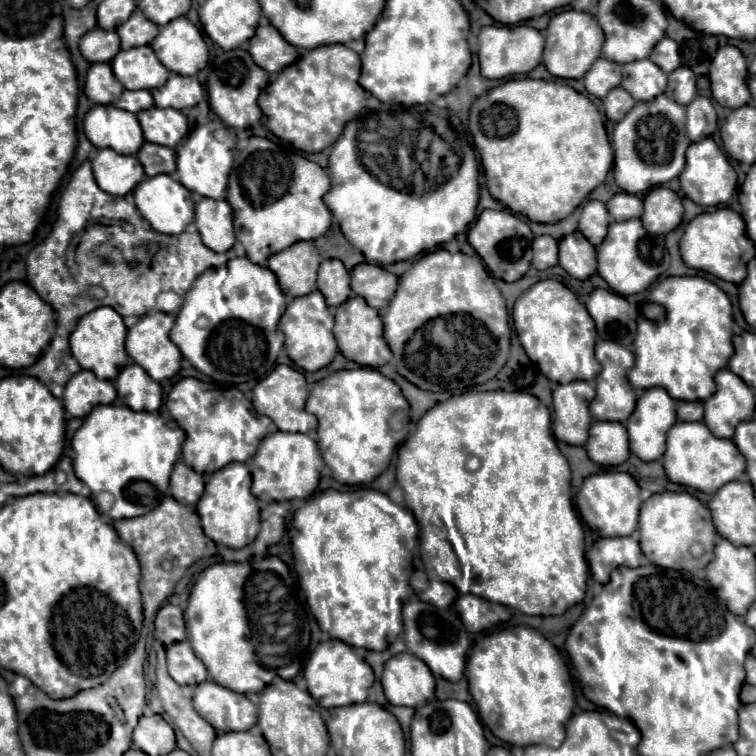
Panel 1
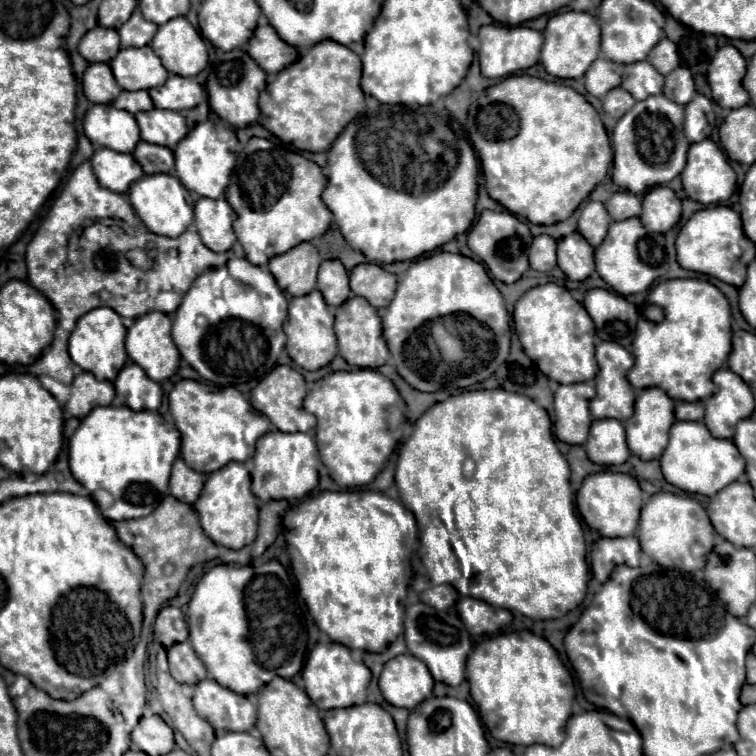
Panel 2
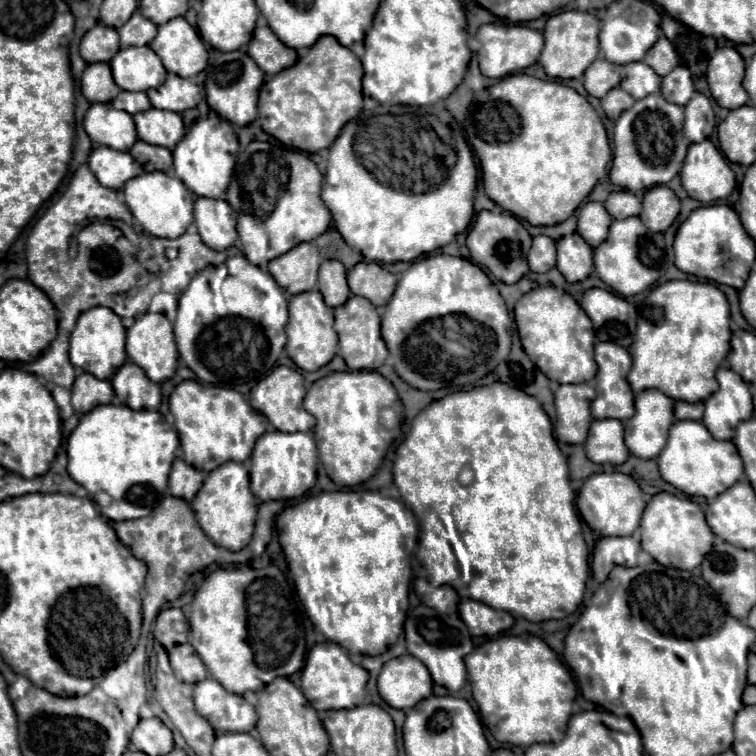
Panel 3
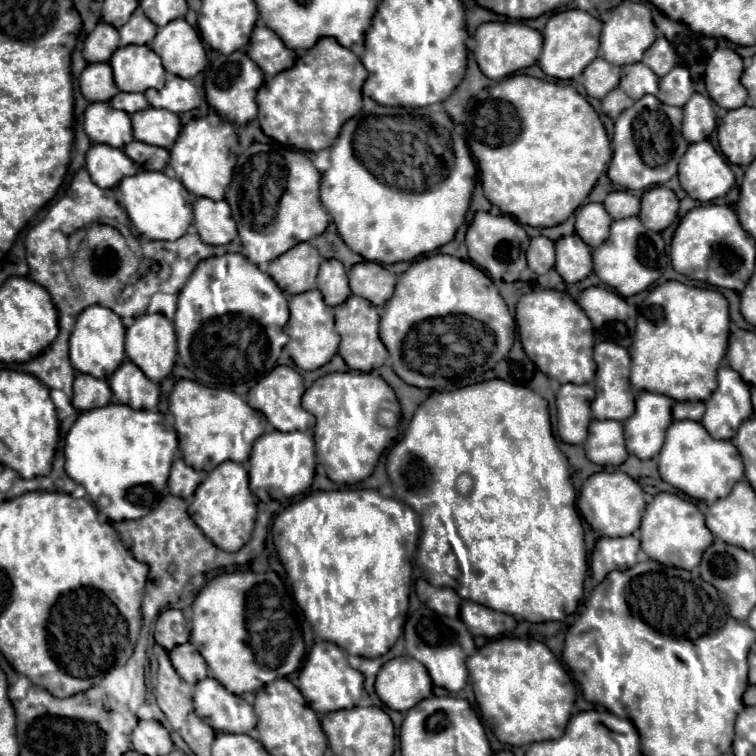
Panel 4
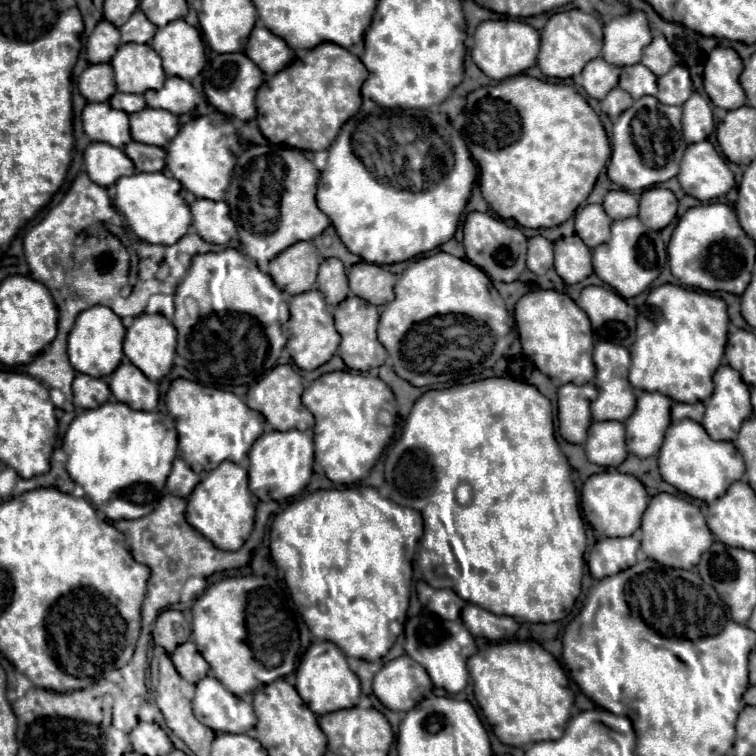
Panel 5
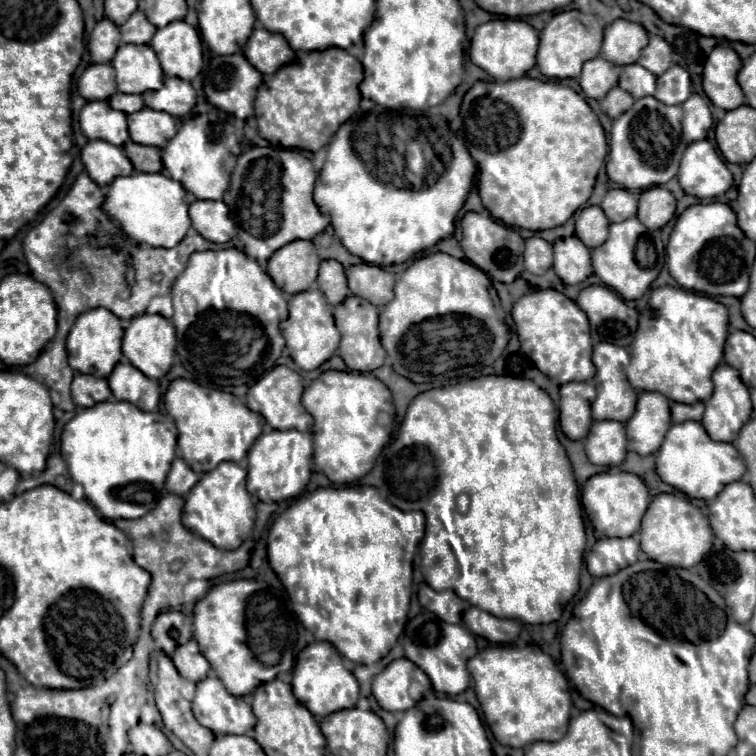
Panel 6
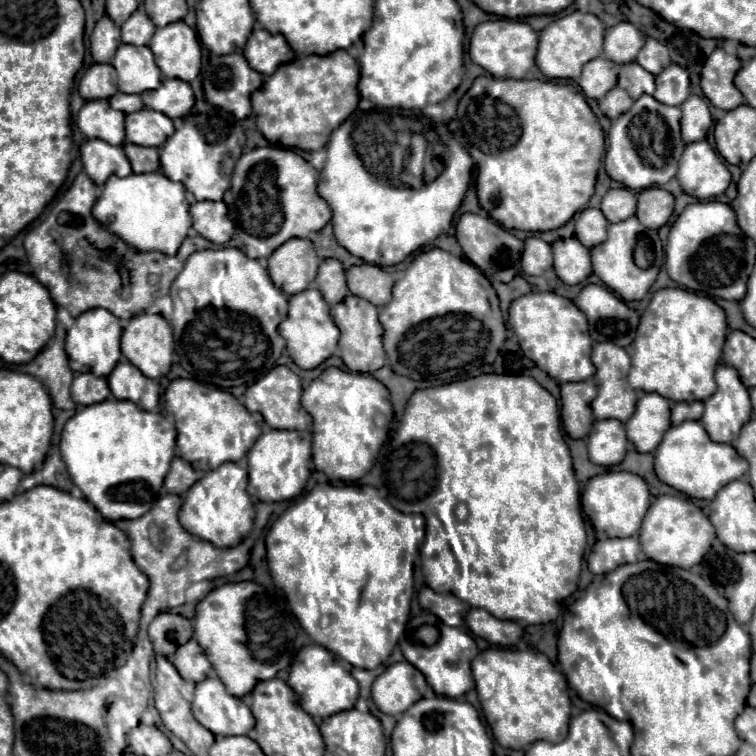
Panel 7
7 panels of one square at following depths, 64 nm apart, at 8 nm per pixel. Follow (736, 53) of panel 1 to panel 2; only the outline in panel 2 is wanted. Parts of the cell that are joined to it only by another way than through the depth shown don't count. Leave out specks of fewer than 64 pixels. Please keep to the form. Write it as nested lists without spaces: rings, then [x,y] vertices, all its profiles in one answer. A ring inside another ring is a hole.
[[[722,46],[708,66],[708,84],[712,98],[722,108],[740,108],[750,96],[742,88],[746,60],[734,46]]]

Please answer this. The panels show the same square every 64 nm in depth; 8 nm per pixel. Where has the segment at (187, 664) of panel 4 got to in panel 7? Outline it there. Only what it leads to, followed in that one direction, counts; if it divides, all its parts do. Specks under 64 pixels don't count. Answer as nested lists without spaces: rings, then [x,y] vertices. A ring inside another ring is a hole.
[[[194,638],[188,640],[188,644],[180,646],[170,656],[170,660],[172,664],[176,664],[176,670],[180,672],[180,676],[190,682],[202,682],[208,676],[208,672],[212,670],[212,666],[208,664],[208,658],[204,656],[204,652],[200,650]]]

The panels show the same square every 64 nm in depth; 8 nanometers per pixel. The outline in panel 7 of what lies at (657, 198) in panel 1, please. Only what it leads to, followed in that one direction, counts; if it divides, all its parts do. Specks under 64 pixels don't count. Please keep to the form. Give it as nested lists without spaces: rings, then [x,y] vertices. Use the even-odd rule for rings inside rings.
[[[646,188],[638,194],[636,218],[646,226],[658,230],[674,212],[674,196],[662,188]]]

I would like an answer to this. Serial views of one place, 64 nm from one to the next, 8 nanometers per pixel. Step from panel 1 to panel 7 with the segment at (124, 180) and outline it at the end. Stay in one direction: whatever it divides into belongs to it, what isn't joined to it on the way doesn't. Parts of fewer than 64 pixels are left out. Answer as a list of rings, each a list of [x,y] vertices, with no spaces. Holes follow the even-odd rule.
[[[86,140],[80,146],[80,158],[84,172],[98,184],[104,186],[108,176],[130,176],[130,162],[122,146],[112,146],[104,140]]]

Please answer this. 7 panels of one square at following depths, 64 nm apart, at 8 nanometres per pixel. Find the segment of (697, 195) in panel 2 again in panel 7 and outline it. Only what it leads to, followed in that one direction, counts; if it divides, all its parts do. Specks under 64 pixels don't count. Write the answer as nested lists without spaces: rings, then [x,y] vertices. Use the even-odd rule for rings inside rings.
[[[706,140],[692,142],[684,148],[676,178],[686,194],[700,200],[722,194],[730,184],[730,172]]]

